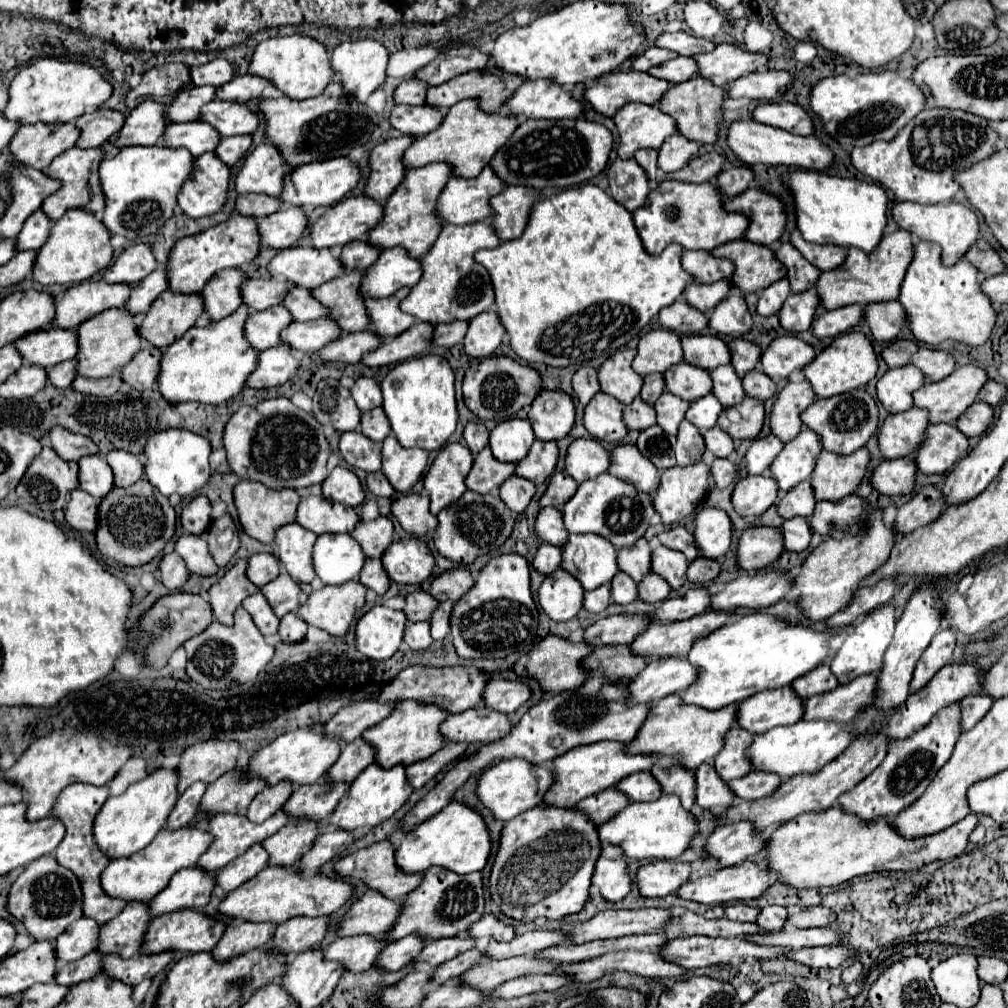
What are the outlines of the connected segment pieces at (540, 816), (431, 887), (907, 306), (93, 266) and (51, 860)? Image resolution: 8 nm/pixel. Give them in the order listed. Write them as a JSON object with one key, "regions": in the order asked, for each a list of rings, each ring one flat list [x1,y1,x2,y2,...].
{"regions":[[[533,807,503,825,499,849,489,877,489,897,493,905,497,905,497,909,511,919,525,923,531,923,539,917,549,921,561,921,583,909,589,897,591,875,599,853,601,845,597,839,597,825,591,825,587,815,575,809]],[[431,867,423,873,423,881,413,889,405,901,403,909,393,925,381,939,397,941,401,937,417,933,423,939,443,939,443,937,461,937,469,925,473,925,483,915,483,883,481,873,457,875,447,869]],[[915,241,913,261,905,273,899,303,905,309,905,321,917,341,941,345,945,339,981,347,995,327,995,309,989,297,983,297,977,281,977,269,961,259,951,267,941,263,941,249,931,241]],[[67,211,59,221,53,223,47,243,37,251,37,259,33,265,33,279,41,285,67,285,81,283,93,277,97,271,105,269,111,263,113,249,109,245,109,231,103,229,101,221,97,221,87,211]],[[43,855,27,865,27,869,23,869,19,879,11,885,7,895,7,911,25,925,35,941,53,941,59,933,63,933,63,929,67,929,67,925,83,917,81,897,77,877,69,869,61,867,53,855]]]}

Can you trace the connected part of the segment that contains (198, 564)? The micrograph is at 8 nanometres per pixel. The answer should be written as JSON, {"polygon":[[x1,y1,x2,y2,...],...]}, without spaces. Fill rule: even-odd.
{"polygon":[[185,533,183,537,177,539,175,543,175,551,181,555,181,559,185,561,187,569,195,575,203,575,203,577,211,577,219,571,219,567,215,565,211,553,209,553,209,545,207,539,201,535,191,535]]}

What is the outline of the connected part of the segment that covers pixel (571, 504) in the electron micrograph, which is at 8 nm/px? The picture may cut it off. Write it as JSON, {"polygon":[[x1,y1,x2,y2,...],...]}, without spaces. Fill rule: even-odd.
{"polygon":[[603,473,579,485,577,493,563,505,563,519,569,533,599,533,607,537,617,549,633,545,647,531,655,507,651,495,635,489,633,485]]}

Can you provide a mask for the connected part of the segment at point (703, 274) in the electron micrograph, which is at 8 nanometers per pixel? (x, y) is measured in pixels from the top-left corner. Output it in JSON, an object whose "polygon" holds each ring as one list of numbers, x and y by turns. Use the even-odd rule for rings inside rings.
{"polygon":[[683,251,681,265,695,283,713,283,729,279,733,265,727,259,715,259,709,251]]}

